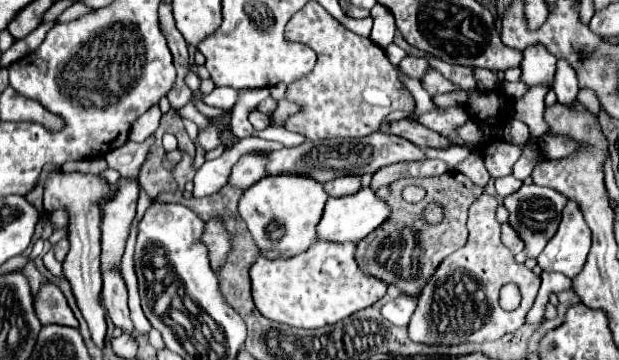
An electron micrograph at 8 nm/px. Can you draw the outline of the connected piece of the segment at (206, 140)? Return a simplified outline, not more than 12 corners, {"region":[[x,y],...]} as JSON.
{"region":[[225,123],[211,124],[199,132],[197,142],[206,150],[221,144],[219,130]]}

